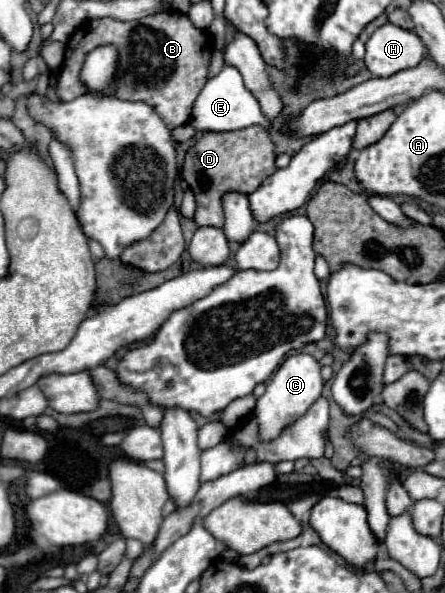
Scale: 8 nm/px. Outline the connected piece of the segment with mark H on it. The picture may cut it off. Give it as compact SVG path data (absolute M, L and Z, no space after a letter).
M386 22L368 38L364 64L372 76L388 78L400 70L414 68L424 58L424 50L426 46L414 32Z

